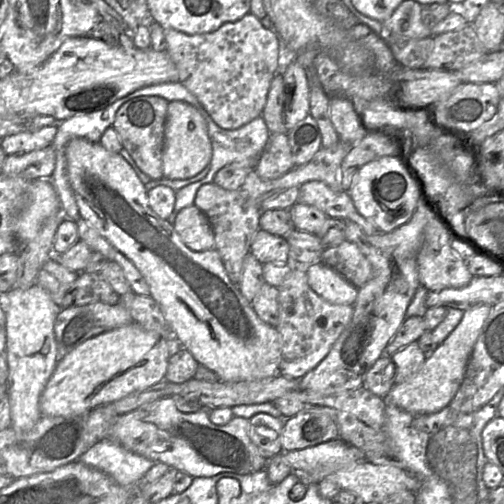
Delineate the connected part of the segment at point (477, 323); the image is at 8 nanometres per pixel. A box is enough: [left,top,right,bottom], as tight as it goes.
[385,304,492,415]

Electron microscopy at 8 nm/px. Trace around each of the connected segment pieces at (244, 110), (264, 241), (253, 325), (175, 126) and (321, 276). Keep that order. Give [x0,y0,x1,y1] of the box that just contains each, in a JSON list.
[[164,12,278,130],[250,229,290,264],[65,138,282,382],[162,101,212,180],[306,262,358,305]]

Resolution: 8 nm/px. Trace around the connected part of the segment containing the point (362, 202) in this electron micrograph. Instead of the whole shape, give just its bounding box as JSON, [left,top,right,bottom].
[348,156,424,233]

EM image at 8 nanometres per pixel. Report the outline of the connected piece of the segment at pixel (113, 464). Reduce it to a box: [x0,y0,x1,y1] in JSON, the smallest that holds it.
[78,438,155,486]

